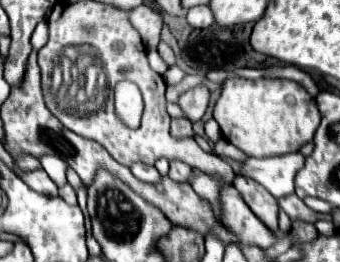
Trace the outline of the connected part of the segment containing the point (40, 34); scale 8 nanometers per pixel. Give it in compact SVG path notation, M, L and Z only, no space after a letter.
M41 22L41 24L35 28L35 32L33 32L33 36L31 36L31 44L33 50L37 50L37 52L47 44L47 24L45 24L45 22Z

